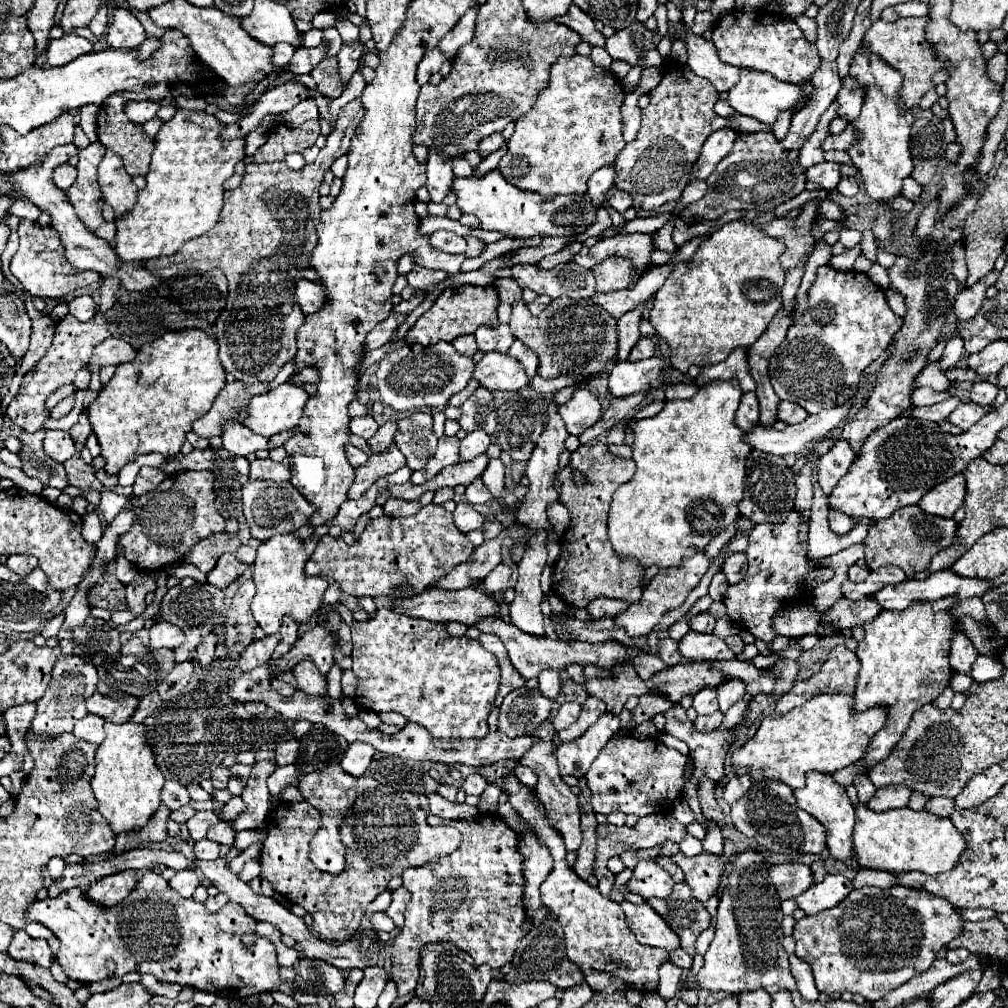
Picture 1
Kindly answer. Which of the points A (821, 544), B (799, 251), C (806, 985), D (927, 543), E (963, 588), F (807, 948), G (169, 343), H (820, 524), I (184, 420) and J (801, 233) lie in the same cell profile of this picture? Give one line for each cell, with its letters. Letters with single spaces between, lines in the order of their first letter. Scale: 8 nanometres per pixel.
A H
B J
C
D
E
F
G I

